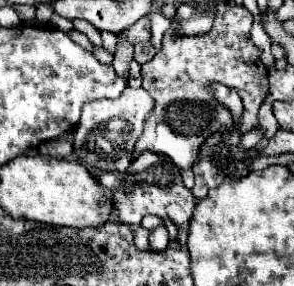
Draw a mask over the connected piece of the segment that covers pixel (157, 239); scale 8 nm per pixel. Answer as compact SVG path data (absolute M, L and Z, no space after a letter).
M163 225L155 227L155 229L151 231L149 243L151 243L151 249L155 249L155 251L163 251L163 249L167 247L167 243L169 243L169 235L167 235L167 229L165 229Z

